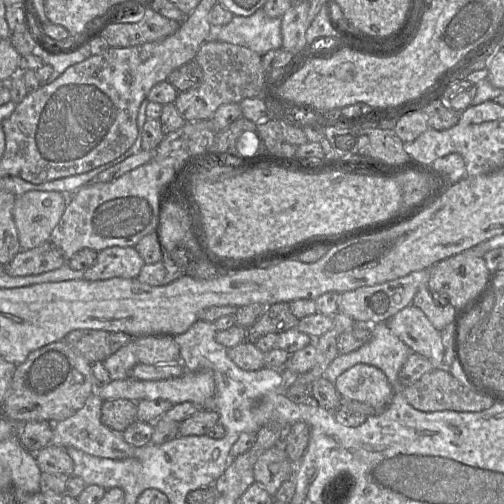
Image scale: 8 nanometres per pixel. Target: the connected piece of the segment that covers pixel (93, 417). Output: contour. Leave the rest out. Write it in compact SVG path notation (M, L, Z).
M97 393L91 394L84 406L73 416L54 423L51 444L64 449L71 447L88 455L111 459L123 460L133 456L134 447L128 444L118 432L115 432L101 422L101 407L103 401Z

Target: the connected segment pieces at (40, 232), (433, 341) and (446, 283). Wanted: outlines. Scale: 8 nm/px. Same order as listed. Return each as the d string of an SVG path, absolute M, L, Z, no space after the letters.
M30 191L16 197L13 218L22 251L50 243L51 233L59 223L67 203L68 196L60 192Z
M410 305L388 320L388 327L412 353L427 358L434 369L444 369L445 348L441 331L436 329L425 313Z
M468 249L432 266L427 288L449 297L453 307L463 311L491 288L491 276L483 257Z

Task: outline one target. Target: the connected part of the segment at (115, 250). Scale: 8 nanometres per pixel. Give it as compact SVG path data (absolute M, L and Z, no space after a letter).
M111 247L98 251L95 263L84 271L84 280L136 278L145 265L135 247Z

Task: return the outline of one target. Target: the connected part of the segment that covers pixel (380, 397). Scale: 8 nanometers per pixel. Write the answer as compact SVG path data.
M356 364L343 372L334 382L342 399L385 409L392 401L394 389L379 368L369 364Z

